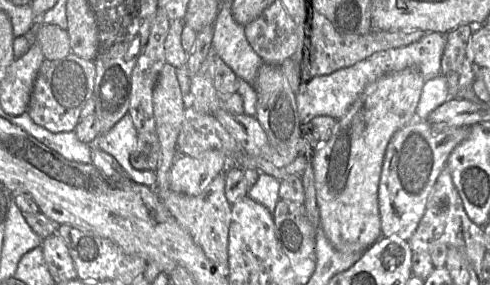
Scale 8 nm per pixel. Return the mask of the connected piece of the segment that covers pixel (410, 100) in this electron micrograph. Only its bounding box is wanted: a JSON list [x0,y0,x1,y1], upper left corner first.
[312,68,425,253]

